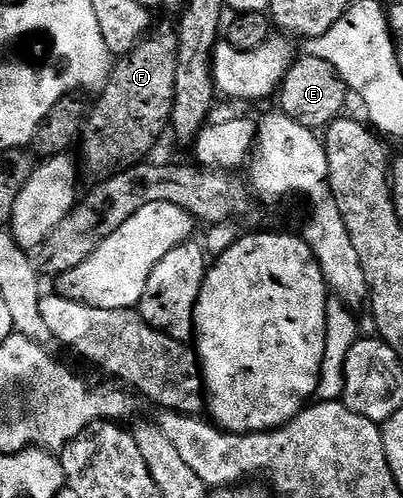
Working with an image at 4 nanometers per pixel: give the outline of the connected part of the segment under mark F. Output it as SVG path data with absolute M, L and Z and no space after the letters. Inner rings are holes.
M171 24L158 25L156 33L155 29L149 32L113 64L112 74L95 98L96 106L87 110L78 150L85 163L96 169L141 164L159 143L160 136L169 132L176 98L178 39Z

